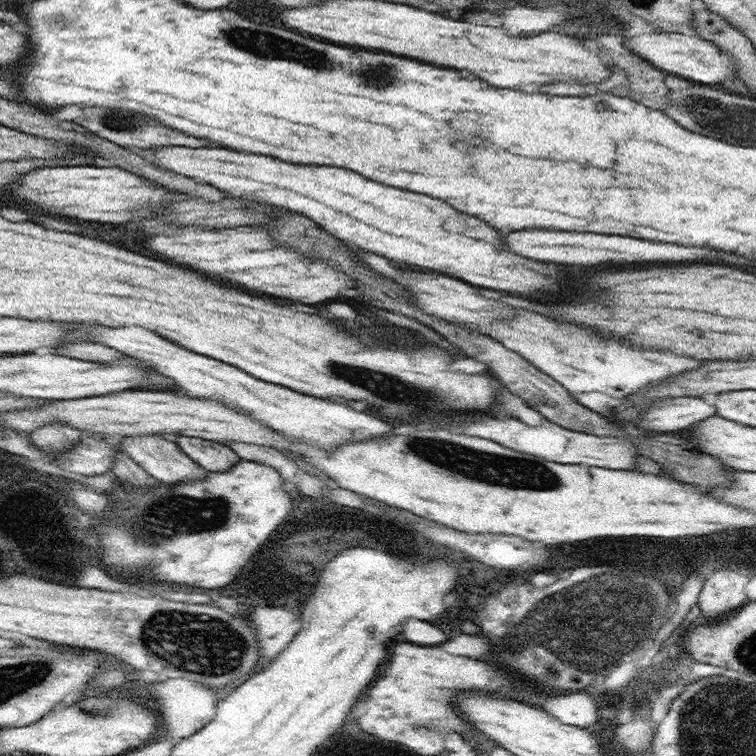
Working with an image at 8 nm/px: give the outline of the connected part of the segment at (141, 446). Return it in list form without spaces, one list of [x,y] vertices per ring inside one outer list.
[[[161,434],[126,436],[119,447],[160,483],[176,485],[206,477],[206,472],[200,474],[198,464],[184,454],[177,443],[164,439]]]

